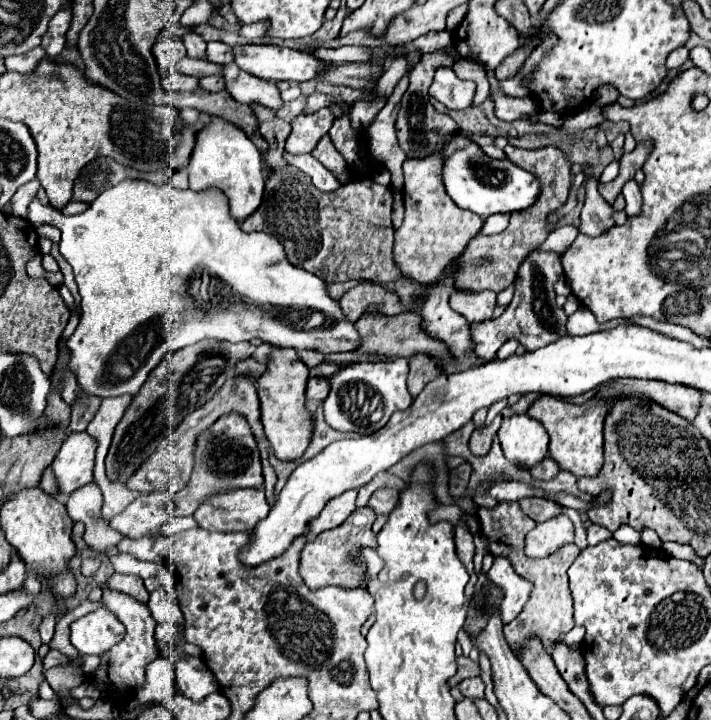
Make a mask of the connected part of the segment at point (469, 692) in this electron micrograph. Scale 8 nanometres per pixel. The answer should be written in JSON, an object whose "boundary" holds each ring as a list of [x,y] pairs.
{"boundary":[[[468,678],[468,680],[464,680],[464,682],[458,684],[458,690],[466,698],[472,698],[472,700],[484,698],[484,682],[482,682],[482,678]]]}

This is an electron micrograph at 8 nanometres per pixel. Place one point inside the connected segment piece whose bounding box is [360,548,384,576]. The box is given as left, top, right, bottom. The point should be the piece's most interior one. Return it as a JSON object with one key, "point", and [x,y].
{"point":[373,560]}

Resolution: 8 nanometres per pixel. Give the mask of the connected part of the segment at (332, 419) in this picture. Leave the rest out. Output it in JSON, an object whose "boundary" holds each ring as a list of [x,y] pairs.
{"boundary":[[[394,358],[392,362],[362,362],[362,364],[352,364],[342,368],[334,378],[332,378],[332,390],[328,398],[324,400],[324,416],[326,422],[340,430],[340,432],[356,432],[362,436],[368,436],[370,432],[378,432],[384,428],[384,424],[390,420],[390,416],[398,410],[406,410],[412,406],[412,396],[406,388],[406,378],[408,378],[408,360],[406,358]]]}

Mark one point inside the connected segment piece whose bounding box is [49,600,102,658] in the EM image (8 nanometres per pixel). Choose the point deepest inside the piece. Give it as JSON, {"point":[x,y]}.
{"point":[61,640]}

